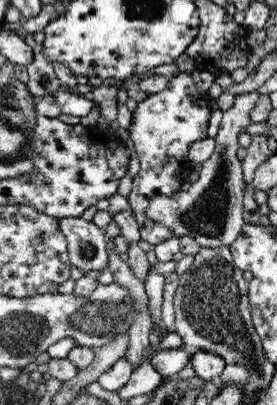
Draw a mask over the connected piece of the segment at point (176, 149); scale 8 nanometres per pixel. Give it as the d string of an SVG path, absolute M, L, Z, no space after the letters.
M182 72L170 78L165 90L148 95L132 112L132 124L128 128L129 138L134 142L140 172L132 178L132 190L127 199L137 220L141 238L150 244L157 245L176 237L176 233L168 226L150 220L146 215L146 208L154 196L180 191L185 172L190 168L190 144L208 137L206 130L213 112L210 101L198 92L191 74Z

